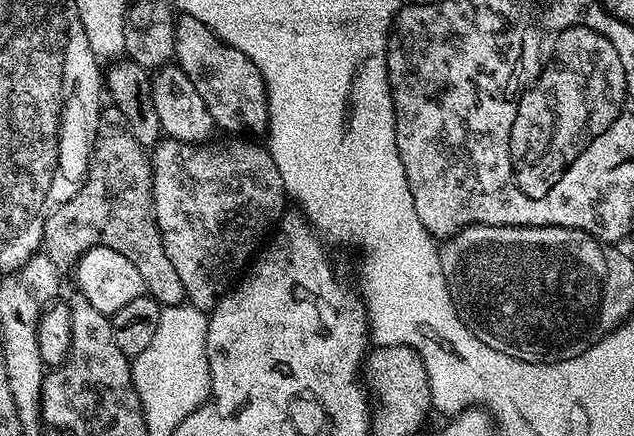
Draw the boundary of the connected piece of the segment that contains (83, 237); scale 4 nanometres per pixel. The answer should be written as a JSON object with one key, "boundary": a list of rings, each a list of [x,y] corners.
{"boundary":[[[113,107],[104,109],[96,117],[86,179],[68,203],[48,215],[44,223],[42,249],[46,257],[56,263],[58,270],[66,271],[77,265],[89,249],[112,247],[112,251],[120,251],[120,255],[124,255],[124,259],[131,261],[136,271],[140,271],[146,293],[159,305],[181,305],[186,301],[184,283],[180,283],[180,275],[176,275],[176,267],[172,267],[168,251],[164,251],[154,218],[154,173],[150,169],[147,150],[134,138],[124,111]]]}

